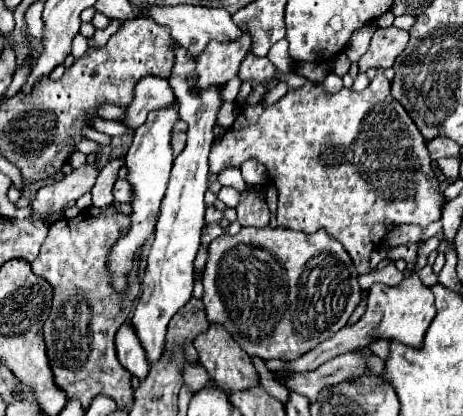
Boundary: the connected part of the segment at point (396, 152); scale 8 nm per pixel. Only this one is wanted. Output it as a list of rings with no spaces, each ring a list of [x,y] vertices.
[[[378,71],[370,85],[360,93],[354,89],[340,89],[332,95],[326,93],[322,83],[306,83],[300,89],[288,89],[288,93],[272,107],[264,109],[262,103],[244,105],[236,123],[220,141],[212,143],[208,155],[210,173],[240,167],[252,157],[268,169],[268,175],[278,189],[278,227],[302,233],[324,229],[330,237],[342,243],[358,273],[370,273],[370,253],[390,229],[402,223],[426,227],[442,217],[444,195],[436,191],[438,181],[430,167],[432,161],[426,151],[426,141],[404,107],[390,95],[390,81],[382,71]]]

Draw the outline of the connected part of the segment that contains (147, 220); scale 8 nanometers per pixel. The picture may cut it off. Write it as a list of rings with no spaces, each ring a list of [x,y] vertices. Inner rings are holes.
[[[168,105],[164,109],[156,109],[148,115],[146,123],[136,129],[134,141],[130,151],[126,153],[126,167],[128,167],[128,183],[132,185],[134,199],[132,199],[132,215],[130,215],[130,231],[122,233],[118,243],[112,247],[110,259],[108,259],[108,269],[112,275],[112,287],[116,291],[126,289],[126,277],[130,273],[130,267],[134,263],[134,255],[144,247],[144,243],[152,237],[154,225],[156,225],[156,215],[160,213],[160,203],[162,195],[166,193],[166,183],[170,179],[170,167],[174,161],[172,147],[170,147],[170,137],[172,137],[172,127],[178,121],[178,111],[176,105]]]

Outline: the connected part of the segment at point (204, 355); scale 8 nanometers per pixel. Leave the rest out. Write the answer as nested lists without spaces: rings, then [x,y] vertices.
[[[210,325],[204,333],[200,333],[194,339],[194,347],[200,355],[200,365],[208,371],[210,379],[214,379],[218,383],[218,387],[224,389],[226,393],[244,391],[246,387],[254,387],[258,383],[258,373],[252,365],[250,357],[246,355],[246,351],[242,351],[242,347],[230,337],[230,333],[224,327]]]

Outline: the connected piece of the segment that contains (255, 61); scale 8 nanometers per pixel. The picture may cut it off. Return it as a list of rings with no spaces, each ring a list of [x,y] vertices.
[[[248,53],[248,55],[246,55],[246,59],[242,61],[242,67],[240,67],[240,73],[238,73],[238,77],[240,77],[242,81],[248,81],[248,79],[250,79],[250,81],[252,81],[252,87],[256,87],[256,85],[260,84],[266,85],[266,93],[264,94],[265,97],[267,93],[269,93],[275,86],[277,86],[277,81],[274,79],[275,73],[276,68],[272,63],[270,63],[270,61],[268,61],[268,59],[266,59],[266,57],[256,57],[256,55]]]

